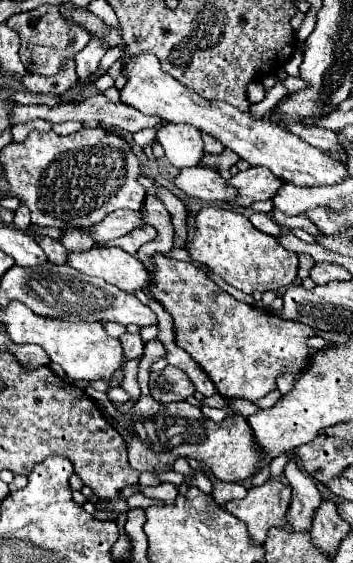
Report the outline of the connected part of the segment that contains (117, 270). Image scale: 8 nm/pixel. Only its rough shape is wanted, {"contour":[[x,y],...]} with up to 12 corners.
{"contour":[[121,247],[69,253],[69,265],[131,295],[145,265]]}

